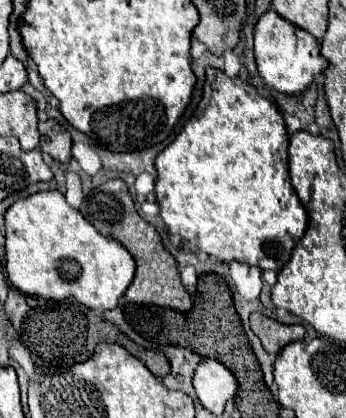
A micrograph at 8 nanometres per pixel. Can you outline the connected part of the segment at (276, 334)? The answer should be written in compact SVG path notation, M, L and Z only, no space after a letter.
M263 313L251 315L251 329L261 339L263 349L271 355L277 355L285 345L299 341L305 335L303 325L283 325L279 321L265 317Z

